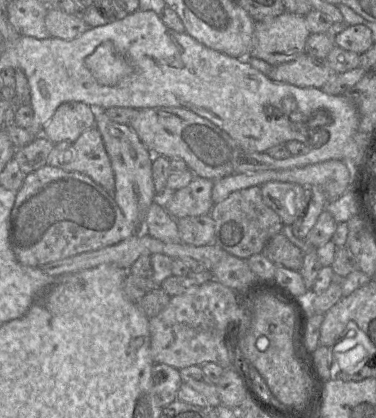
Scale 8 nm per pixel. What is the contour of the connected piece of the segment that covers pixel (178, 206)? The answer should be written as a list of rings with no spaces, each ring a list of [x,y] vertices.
[[[195,176],[186,187],[171,192],[161,200],[166,211],[176,220],[209,214],[214,205],[211,196],[213,185],[213,180]]]

